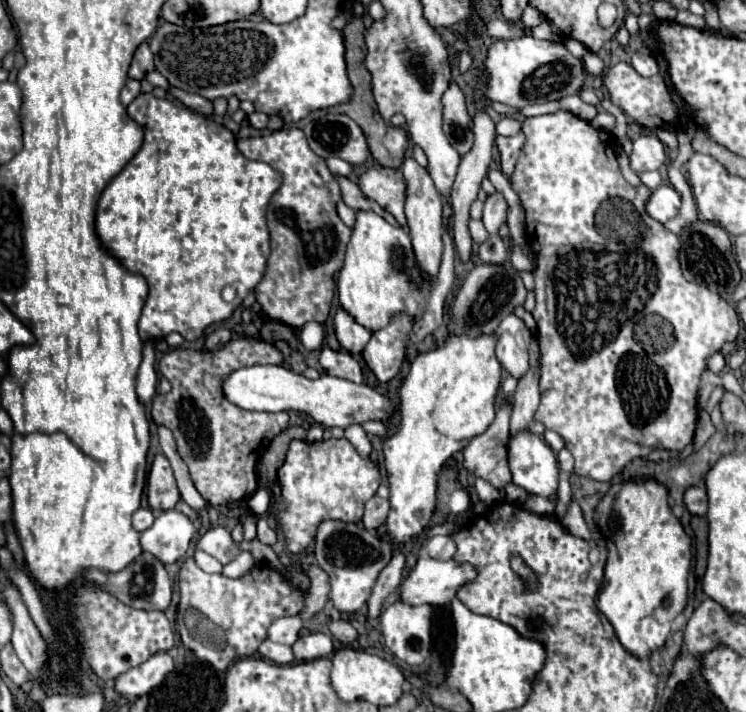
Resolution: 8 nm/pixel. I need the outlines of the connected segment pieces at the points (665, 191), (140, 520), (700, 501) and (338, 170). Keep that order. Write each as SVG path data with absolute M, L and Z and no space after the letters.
M660 185L658 189L652 191L652 195L646 203L646 211L650 217L658 219L660 223L666 223L678 215L680 195L670 185Z
M138 509L138 511L134 513L134 517L132 517L132 525L134 525L134 529L140 531L140 533L146 531L152 523L154 523L154 515L152 515L150 509Z
M690 487L690 489L686 489L684 503L686 503L686 507L688 507L688 511L692 515L704 517L706 511L708 511L708 495L706 495L706 489L702 489L702 487Z
M328 157L326 163L328 163L328 169L330 169L334 175L342 175L342 177L350 177L350 175L352 175L352 167L350 167L346 161L338 159L338 157Z

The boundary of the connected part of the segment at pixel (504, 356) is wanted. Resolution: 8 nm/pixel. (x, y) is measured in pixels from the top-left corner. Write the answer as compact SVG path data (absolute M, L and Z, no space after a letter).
M510 313L506 319L502 319L496 335L498 335L498 345L496 345L498 361L502 363L504 371L510 377L520 379L522 373L530 369L528 345L530 345L532 333L526 329L522 319Z

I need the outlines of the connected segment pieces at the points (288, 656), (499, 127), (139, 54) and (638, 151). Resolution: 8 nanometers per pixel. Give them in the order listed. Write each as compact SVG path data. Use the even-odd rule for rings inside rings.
M270 639L262 641L258 653L260 653L262 657L266 657L266 659L278 663L278 665L292 665L292 663L296 663L296 657L294 657L294 653L292 653L292 647L274 643L274 641L270 641Z
M502 117L498 123L496 123L496 133L498 135L516 135L520 131L522 123L520 119L514 119L514 117Z
M142 43L142 45L136 49L136 53L134 53L134 59L132 59L128 77L142 81L148 71L154 71L154 59L152 59L152 51L150 51L148 43Z
M644 133L634 141L634 149L630 155L630 167L636 173L648 171L648 169L660 169L664 161L666 161L666 149L656 135Z

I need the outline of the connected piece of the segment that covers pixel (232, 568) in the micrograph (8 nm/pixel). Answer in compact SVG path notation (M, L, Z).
M244 551L244 553L240 553L238 559L234 559L228 565L224 565L222 573L226 577L242 577L242 575L246 575L252 569L252 565L254 565L254 557L248 551Z

